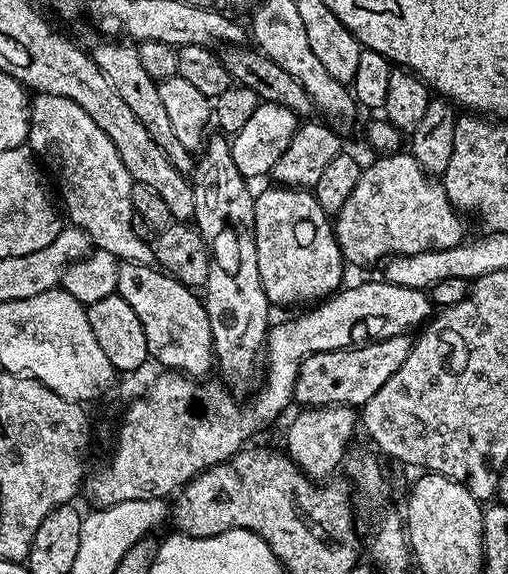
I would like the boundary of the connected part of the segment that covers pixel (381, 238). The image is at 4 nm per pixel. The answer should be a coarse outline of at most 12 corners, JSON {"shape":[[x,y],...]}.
{"shape":[[409,153],[363,167],[333,226],[344,260],[458,247],[464,216]]}

